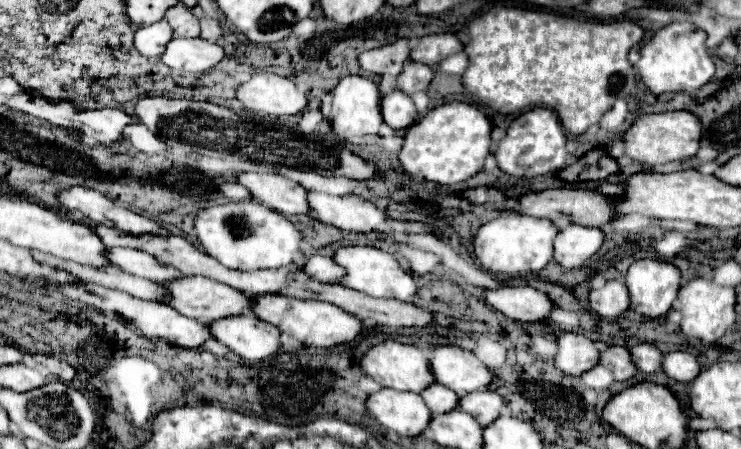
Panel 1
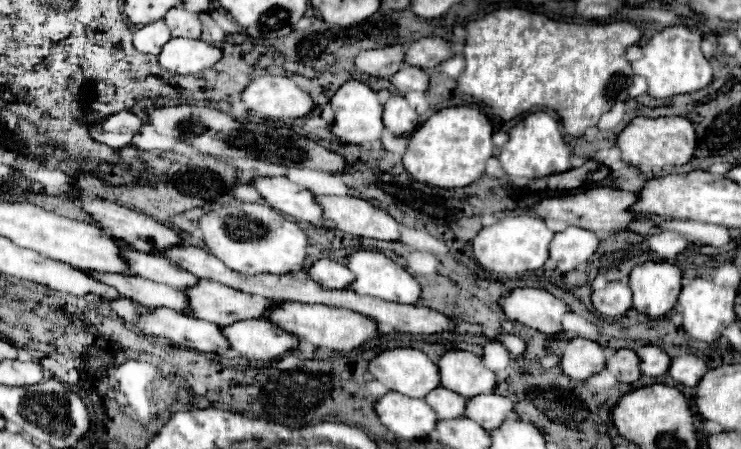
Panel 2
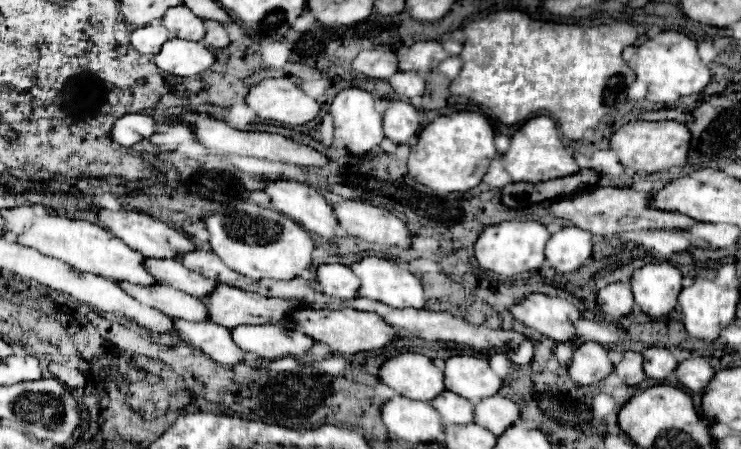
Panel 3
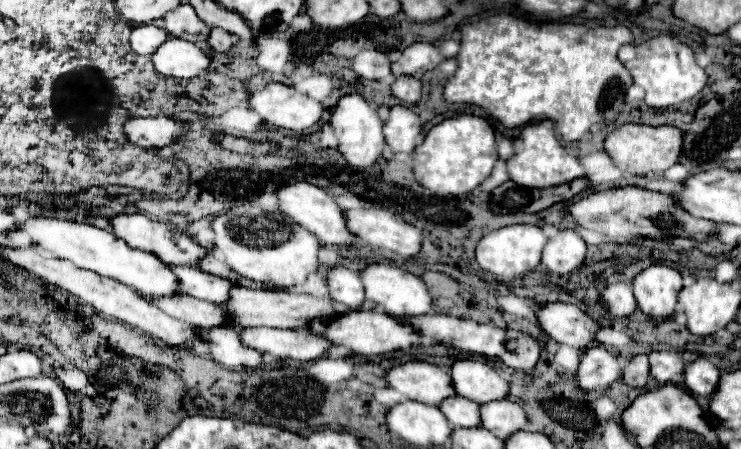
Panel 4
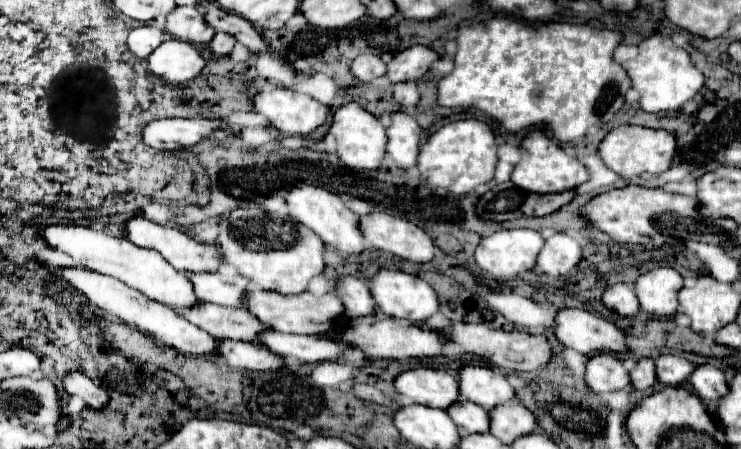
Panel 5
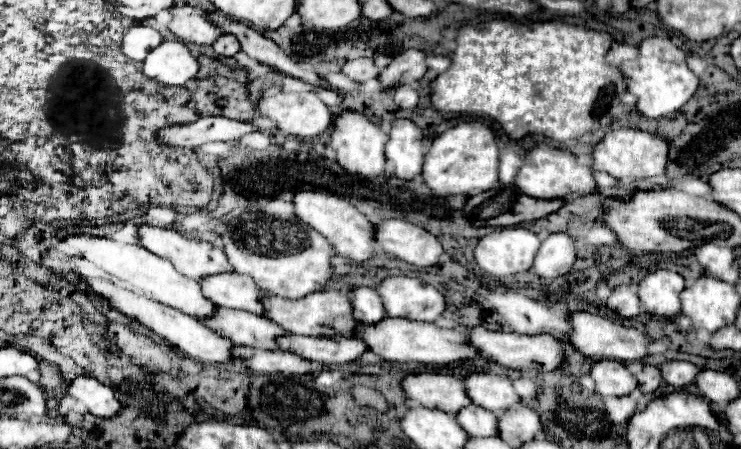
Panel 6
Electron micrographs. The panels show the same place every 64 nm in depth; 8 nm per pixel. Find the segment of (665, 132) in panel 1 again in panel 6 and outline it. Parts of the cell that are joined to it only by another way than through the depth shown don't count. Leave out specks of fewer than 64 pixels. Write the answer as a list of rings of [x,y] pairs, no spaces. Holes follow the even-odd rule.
[[[618,128],[604,136],[594,148],[594,170],[604,170],[614,178],[650,178],[666,172],[668,142],[662,136],[636,128]]]

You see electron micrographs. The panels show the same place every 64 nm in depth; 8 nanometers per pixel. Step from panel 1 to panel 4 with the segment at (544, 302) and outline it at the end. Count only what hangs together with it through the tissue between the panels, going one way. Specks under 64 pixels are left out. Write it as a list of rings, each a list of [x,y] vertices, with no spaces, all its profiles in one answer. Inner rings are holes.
[[[552,302],[546,304],[544,308],[538,308],[536,316],[540,328],[560,344],[568,344],[584,350],[588,344],[594,342],[592,330],[598,328],[598,322],[588,318],[574,304]]]

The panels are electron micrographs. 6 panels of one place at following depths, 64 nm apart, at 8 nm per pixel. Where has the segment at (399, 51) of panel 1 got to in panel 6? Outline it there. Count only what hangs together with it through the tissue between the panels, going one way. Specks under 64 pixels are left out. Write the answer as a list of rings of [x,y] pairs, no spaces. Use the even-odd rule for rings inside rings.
[[[356,58],[342,68],[342,74],[346,74],[354,82],[368,82],[372,78],[378,78],[380,70],[376,68],[372,58]]]

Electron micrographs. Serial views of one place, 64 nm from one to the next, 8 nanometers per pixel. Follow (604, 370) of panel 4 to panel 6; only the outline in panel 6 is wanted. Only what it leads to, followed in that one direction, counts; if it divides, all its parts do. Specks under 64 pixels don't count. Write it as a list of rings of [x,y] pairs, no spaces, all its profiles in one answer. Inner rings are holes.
[[[616,360],[594,362],[590,368],[590,378],[594,380],[600,396],[628,396],[638,388],[636,378],[622,362]]]

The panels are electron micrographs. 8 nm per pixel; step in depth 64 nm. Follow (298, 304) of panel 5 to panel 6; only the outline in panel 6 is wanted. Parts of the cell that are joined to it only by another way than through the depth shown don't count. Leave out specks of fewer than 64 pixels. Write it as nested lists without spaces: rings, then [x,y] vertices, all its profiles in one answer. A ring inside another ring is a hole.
[[[324,290],[304,296],[302,300],[284,300],[280,296],[266,296],[262,298],[264,304],[264,318],[280,324],[288,334],[302,334],[302,336],[350,336],[356,328],[356,320],[352,316],[350,300],[346,294],[336,290]]]

